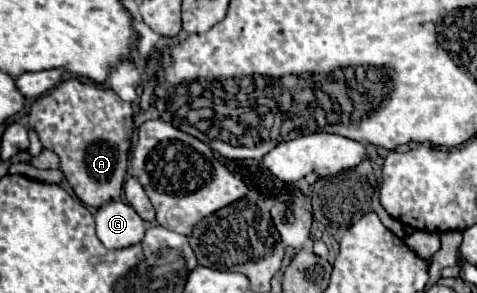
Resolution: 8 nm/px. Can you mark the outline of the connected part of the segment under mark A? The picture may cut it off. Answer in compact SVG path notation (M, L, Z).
M71 78L33 102L29 126L37 132L43 148L59 156L61 172L77 198L87 206L99 208L121 198L133 136L131 116L131 104L123 102L113 90Z

